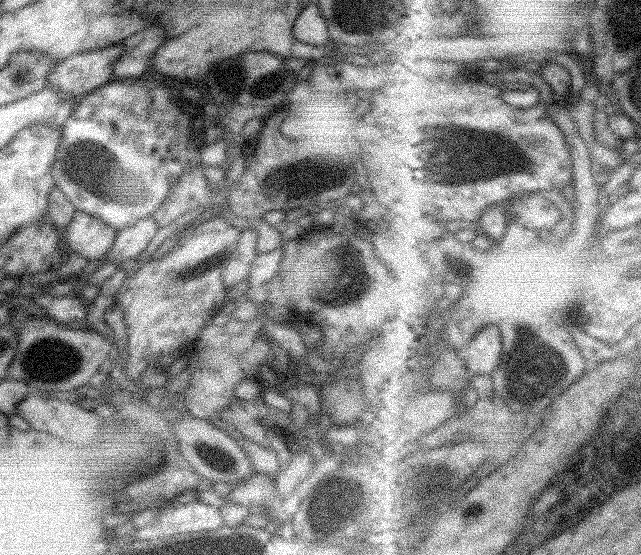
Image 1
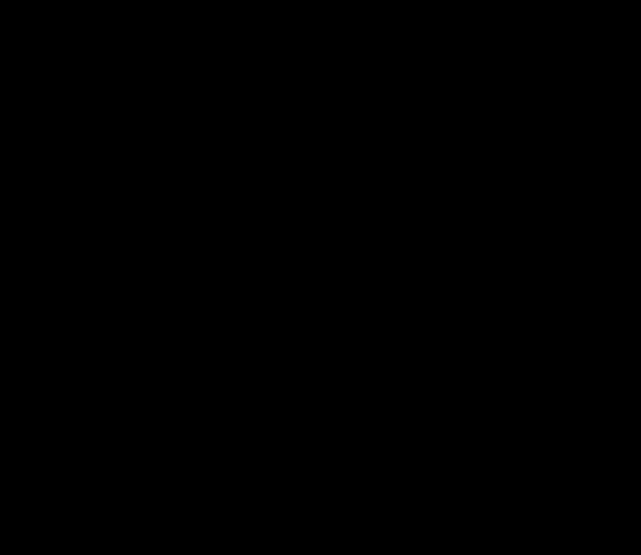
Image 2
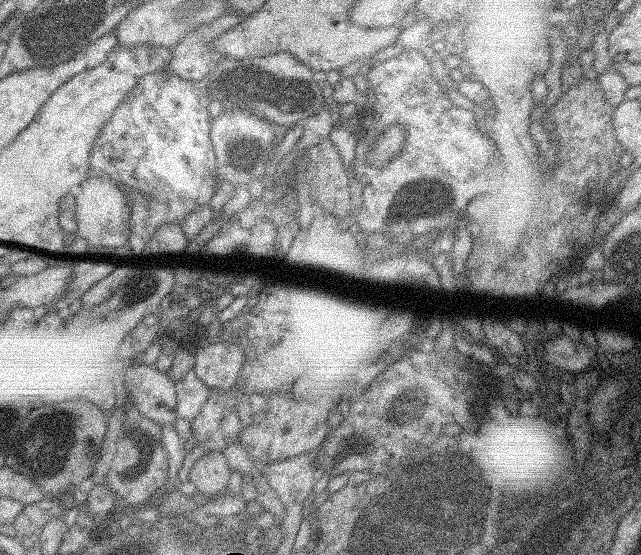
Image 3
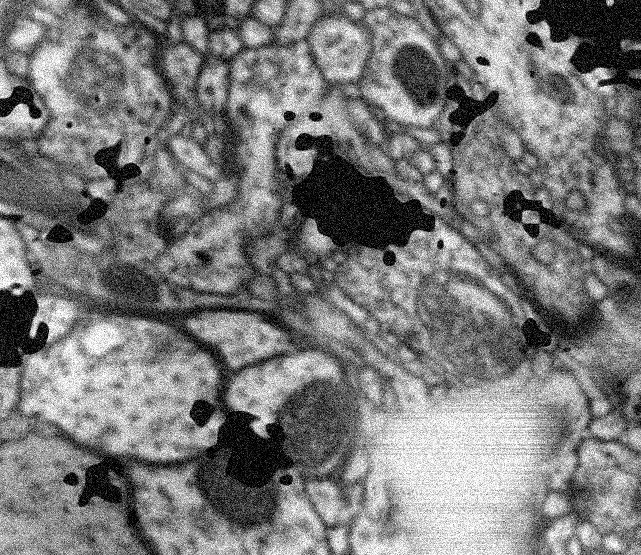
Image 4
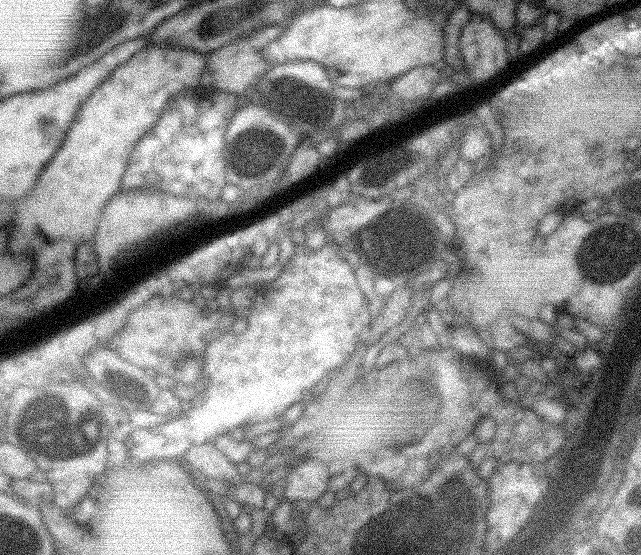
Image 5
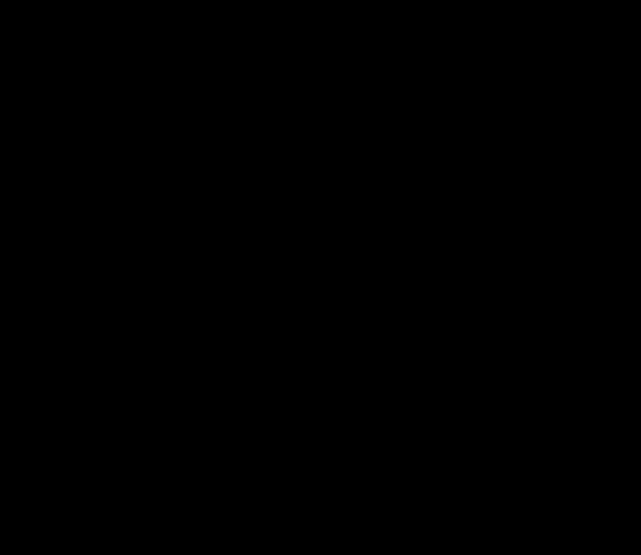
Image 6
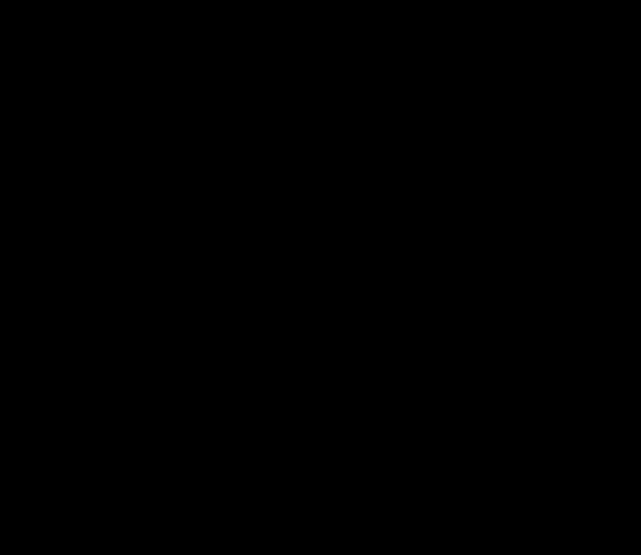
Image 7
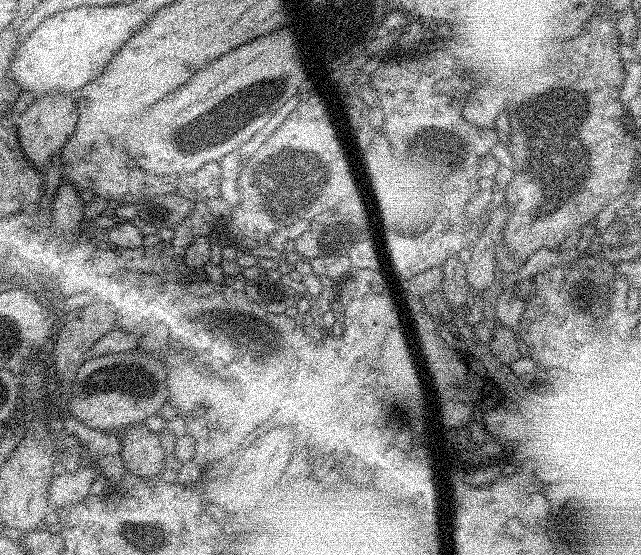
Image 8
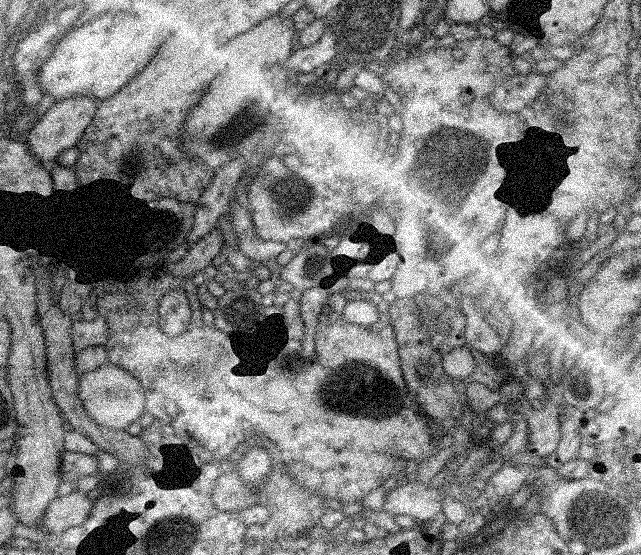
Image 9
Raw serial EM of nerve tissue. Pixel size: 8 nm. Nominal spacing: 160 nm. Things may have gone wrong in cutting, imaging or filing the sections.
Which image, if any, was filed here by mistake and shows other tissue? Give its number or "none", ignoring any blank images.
4

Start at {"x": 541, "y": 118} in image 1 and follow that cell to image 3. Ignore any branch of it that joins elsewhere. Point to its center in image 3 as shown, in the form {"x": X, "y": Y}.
{"x": 445, "y": 163}

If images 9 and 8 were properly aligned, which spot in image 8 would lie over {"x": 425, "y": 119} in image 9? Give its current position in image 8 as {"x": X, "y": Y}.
{"x": 407, "y": 118}

